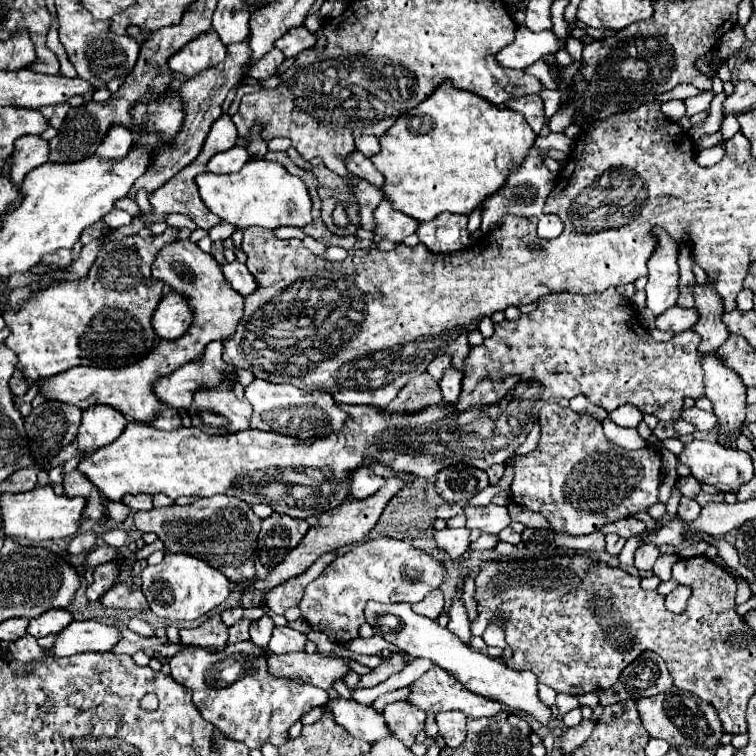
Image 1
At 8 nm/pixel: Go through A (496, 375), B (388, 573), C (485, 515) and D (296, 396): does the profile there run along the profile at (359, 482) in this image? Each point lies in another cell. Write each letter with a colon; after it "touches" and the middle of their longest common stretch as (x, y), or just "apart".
A: touches (347, 479)
B: apart
C: apart
D: apart

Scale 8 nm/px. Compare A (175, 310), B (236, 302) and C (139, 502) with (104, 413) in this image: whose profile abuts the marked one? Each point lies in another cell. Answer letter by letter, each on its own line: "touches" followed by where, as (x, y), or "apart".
A: apart
B: touches (108, 405)
C: apart

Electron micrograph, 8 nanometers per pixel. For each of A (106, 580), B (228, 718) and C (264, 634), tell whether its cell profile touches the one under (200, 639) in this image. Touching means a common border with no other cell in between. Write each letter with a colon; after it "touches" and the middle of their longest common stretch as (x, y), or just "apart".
A: apart
B: touches (206, 648)
C: apart

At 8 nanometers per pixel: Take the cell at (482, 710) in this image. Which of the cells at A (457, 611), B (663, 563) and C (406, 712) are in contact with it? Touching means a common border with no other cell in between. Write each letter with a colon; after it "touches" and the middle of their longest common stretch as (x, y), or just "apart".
A: apart
B: apart
C: touches (416, 705)

